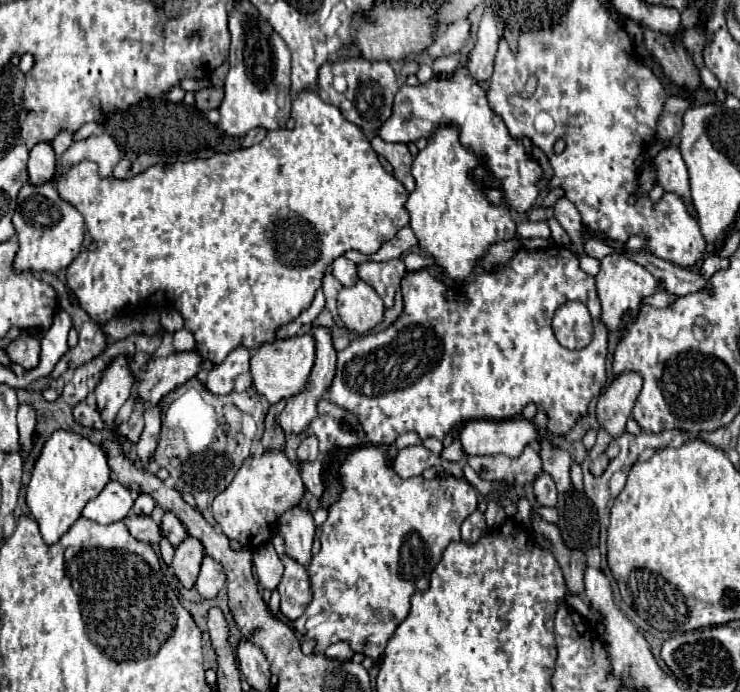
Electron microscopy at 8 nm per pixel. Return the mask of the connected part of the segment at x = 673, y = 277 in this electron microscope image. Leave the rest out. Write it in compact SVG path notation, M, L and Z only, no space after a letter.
M647 251L629 253L627 257L635 259L639 265L643 265L647 271L653 273L653 277L663 285L665 291L681 297L689 293L697 293L703 289L711 289L711 283L707 277L703 277L699 271L683 269L679 265L667 263L665 259L655 259L655 255L647 255Z

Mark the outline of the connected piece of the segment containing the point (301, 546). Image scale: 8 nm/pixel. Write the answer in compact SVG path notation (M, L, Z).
M301 503L293 505L277 519L277 531L285 541L285 555L299 561L301 565L309 565L311 545L315 539L311 511L301 507Z

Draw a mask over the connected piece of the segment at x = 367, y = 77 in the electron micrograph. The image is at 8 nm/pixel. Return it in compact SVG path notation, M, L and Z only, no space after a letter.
M349 57L349 59L337 61L337 63L325 63L319 69L317 93L319 93L319 97L325 103L331 103L331 105L339 105L339 101L341 101L341 95L333 89L333 79L337 75L343 75L347 79L347 83L349 83L347 85L347 91L345 91L345 97L355 105L355 109L361 115L359 127L369 137L373 137L377 133L377 129L389 119L391 107L393 107L393 99L395 99L395 95L399 91L399 81L397 81L391 65L387 61L369 61L365 57Z

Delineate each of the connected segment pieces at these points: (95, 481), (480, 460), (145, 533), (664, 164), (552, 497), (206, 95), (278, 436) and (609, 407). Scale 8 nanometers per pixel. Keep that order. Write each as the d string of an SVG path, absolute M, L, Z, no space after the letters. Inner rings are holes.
M55 431L43 445L39 459L27 487L27 505L47 545L57 543L61 535L81 517L87 501L97 497L101 489L111 481L111 469L103 449L83 435L73 431Z
M527 445L517 459L507 455L469 455L467 463L485 481L505 481L507 485L533 483L543 473L537 445Z
M131 515L125 519L125 525L129 529L129 533L143 541L143 543L149 543L149 545L159 545L161 541L161 535L159 535L159 527L157 523L151 519L151 517L145 517L145 515Z
M671 145L657 155L655 167L657 167L657 183L663 185L665 191L683 195L683 201L687 203L689 211L695 215L695 209L691 207L691 199L689 199L689 171L679 155L677 145Z
M543 473L543 475L533 483L533 493L535 493L539 505L555 507L555 503L557 503L557 489L555 489L553 479L551 479L547 473Z
M207 87L207 89L201 89L195 93L195 101L197 101L197 107L201 111L211 111L211 109L217 109L223 101L223 89L217 89L217 87Z
M271 405L269 413L265 417L265 433L263 433L263 445L265 449L279 449L285 443L285 433L279 425L279 413L281 413L283 405Z
M635 371L619 373L619 377L603 391L597 401L597 419L613 437L625 431L625 423L631 417L635 399L643 387L643 377Z

